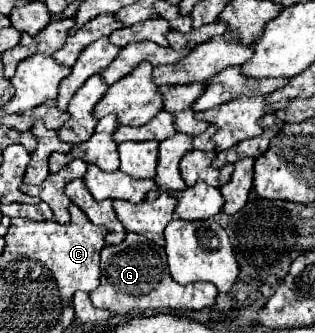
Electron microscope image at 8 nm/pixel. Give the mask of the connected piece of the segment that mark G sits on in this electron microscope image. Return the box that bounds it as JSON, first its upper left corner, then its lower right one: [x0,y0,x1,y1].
[90,232,218,316]

